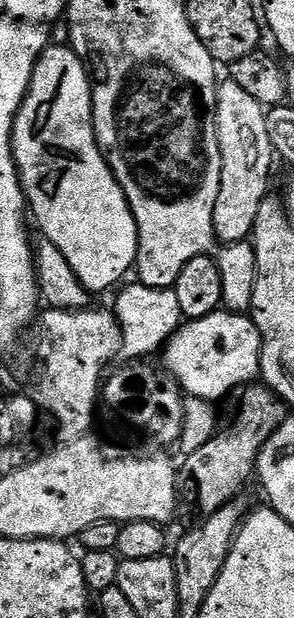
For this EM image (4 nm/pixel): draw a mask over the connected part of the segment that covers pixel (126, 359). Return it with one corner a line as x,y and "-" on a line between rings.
141,282
133,283
120,290
123,291
119,294
115,306
112,306
113,314
121,328
121,346
114,361
117,367
125,367
149,357
146,355
156,349
159,351
178,331
184,318
173,289
150,288

